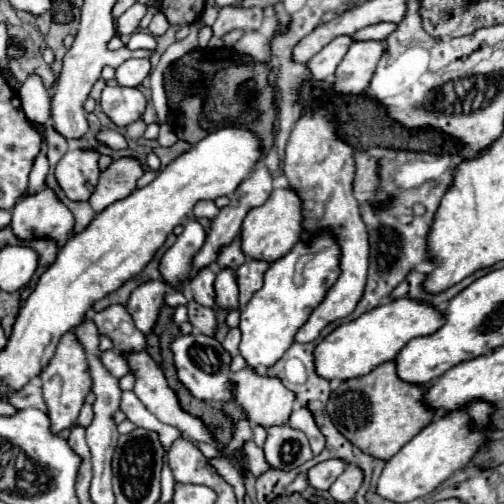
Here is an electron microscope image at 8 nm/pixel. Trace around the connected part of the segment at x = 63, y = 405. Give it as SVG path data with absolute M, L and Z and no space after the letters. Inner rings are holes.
M72 332L64 334L60 338L60 344L56 346L56 352L44 372L40 372L42 380L42 390L44 390L44 400L48 408L48 418L50 418L50 428L52 434L60 434L68 428L72 428L78 422L78 414L82 410L82 404L92 388L92 376L88 372L88 360L84 354L84 348L76 340Z

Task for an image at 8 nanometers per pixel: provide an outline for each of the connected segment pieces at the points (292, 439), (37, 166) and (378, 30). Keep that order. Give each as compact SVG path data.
M272 426L266 430L268 438L264 444L264 456L274 470L294 470L304 462L312 460L308 438L290 426Z
M42 142L42 150L36 156L36 162L34 162L32 172L30 172L30 184L28 184L28 192L26 192L28 196L36 194L36 192L40 192L44 188L46 174L48 174L48 160L46 160L46 144Z
M388 22L368 26L368 28L362 28L360 32L356 32L356 34L352 36L352 42L362 42L362 40L384 40L394 28L396 28L396 24L388 24Z

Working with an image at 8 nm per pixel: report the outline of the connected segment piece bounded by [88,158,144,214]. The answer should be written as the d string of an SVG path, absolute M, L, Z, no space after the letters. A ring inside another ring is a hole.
M136 158L114 160L112 166L100 174L98 186L88 200L92 210L100 214L104 208L108 208L108 204L114 204L114 200L122 200L124 196L130 196L142 174L144 172L140 160Z

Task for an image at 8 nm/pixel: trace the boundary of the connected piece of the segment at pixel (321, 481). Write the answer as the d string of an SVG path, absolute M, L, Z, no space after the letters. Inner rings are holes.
M338 458L316 464L314 468L308 470L308 484L316 490L328 490L332 486L332 482L342 474L344 468L346 468L346 464Z

